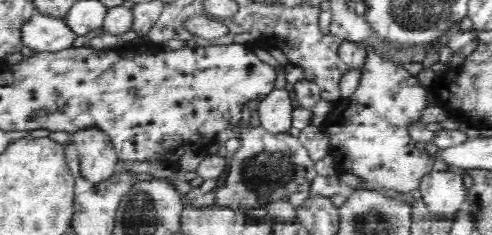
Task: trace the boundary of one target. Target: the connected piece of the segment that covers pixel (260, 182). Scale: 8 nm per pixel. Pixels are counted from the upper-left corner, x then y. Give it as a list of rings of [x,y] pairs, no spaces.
[[[250,127],[247,130],[240,130],[241,147],[228,163],[228,171],[224,177],[227,183],[218,185],[215,189],[215,206],[233,209],[233,212],[243,212],[246,209],[266,208],[275,201],[288,201],[293,193],[310,191],[313,179],[318,176],[315,172],[315,162],[311,161],[307,148],[298,137],[292,134],[269,133],[263,128]]]

